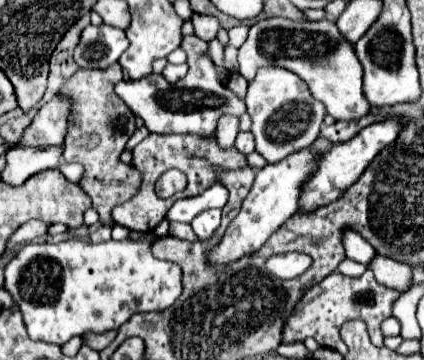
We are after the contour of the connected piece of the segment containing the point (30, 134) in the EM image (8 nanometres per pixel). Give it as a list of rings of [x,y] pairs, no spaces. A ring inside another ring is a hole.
[[[50,100],[44,104],[30,126],[24,130],[18,140],[18,148],[42,148],[42,146],[60,146],[64,140],[68,112],[64,112],[64,104],[60,100]]]

